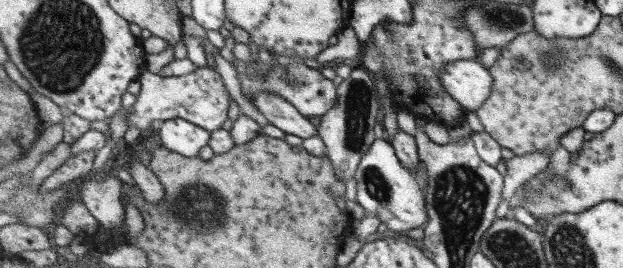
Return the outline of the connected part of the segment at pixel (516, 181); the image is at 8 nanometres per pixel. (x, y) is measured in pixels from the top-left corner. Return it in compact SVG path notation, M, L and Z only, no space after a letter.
M531 152L525 156L515 156L510 160L501 160L505 162L507 167L506 175L504 176L505 189L501 200L509 200L515 196L515 192L526 185L528 180L537 175L539 171L550 166L554 152Z

